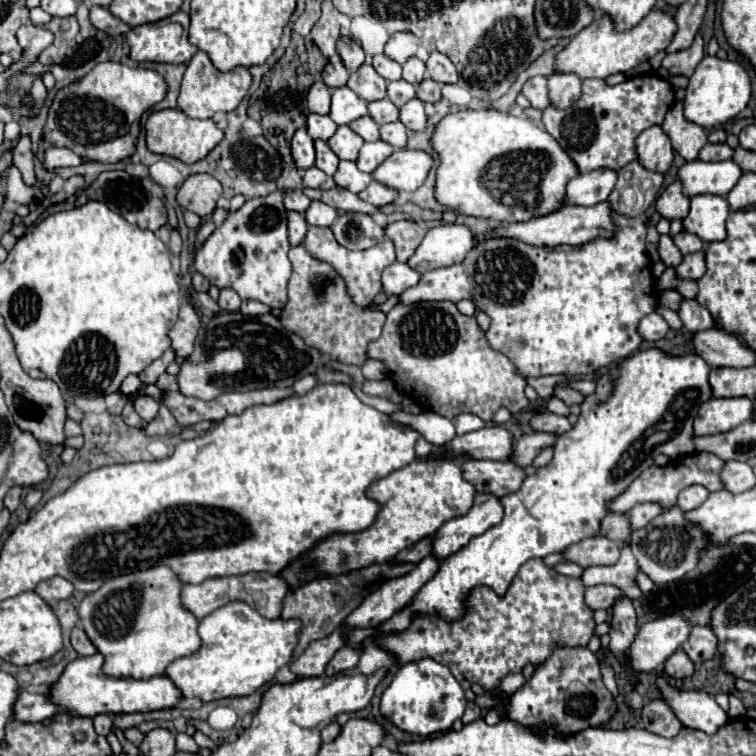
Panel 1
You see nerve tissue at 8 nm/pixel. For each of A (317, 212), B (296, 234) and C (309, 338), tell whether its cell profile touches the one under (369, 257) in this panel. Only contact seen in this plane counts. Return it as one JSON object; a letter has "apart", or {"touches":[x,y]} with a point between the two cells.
{"A":{"touches":[319,226]},"B":{"touches":[304,235]},"C":{"touches":[335,272]}}

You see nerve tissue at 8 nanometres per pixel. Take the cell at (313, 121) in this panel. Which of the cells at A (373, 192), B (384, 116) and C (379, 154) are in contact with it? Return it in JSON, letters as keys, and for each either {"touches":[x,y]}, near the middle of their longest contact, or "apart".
{"A":"apart","B":"apart","C":"apart"}

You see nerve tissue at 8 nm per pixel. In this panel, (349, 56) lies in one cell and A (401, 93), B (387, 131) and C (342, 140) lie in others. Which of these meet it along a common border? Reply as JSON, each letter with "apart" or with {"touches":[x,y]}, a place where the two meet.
{"A":"apart","B":"apart","C":"apart"}

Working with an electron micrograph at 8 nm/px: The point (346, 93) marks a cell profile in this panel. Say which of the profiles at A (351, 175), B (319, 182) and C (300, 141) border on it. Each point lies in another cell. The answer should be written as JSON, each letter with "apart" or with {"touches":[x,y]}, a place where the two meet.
{"A":"apart","B":"apart","C":"apart"}

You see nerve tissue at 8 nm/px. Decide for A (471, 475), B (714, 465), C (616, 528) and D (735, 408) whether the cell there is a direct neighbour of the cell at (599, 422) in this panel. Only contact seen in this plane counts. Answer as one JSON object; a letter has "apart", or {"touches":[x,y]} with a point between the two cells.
{"A":{"touches":[516,490]},"B":{"touches":[626,488]},"C":{"touches":[600,522]},"D":{"touches":[697,413]}}

